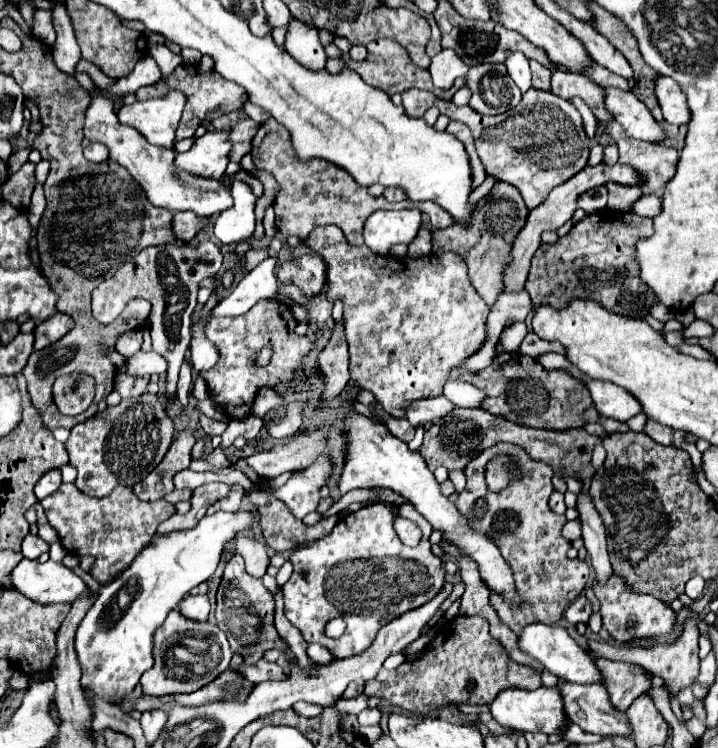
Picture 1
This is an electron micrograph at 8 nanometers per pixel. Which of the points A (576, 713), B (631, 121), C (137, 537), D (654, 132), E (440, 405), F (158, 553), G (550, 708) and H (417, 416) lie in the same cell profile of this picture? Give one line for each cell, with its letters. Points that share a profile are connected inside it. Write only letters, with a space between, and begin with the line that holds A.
A
B D
C
E H
F
G

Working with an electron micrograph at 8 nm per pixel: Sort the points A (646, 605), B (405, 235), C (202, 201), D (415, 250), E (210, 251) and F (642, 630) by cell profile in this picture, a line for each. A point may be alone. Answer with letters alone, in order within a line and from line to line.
A F
B
C
D
E

